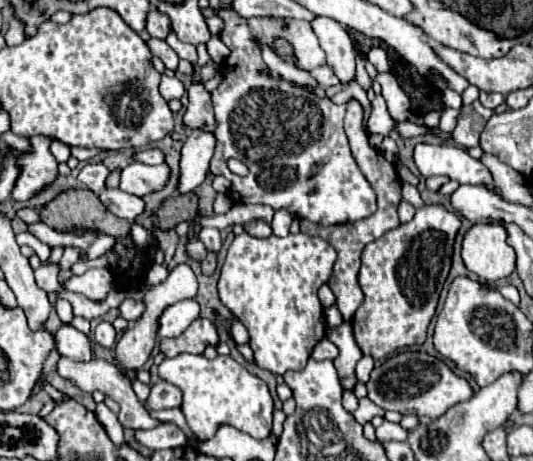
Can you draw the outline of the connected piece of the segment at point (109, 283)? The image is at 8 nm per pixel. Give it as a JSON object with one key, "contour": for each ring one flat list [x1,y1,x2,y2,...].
{"contour":[[91,268,81,276,71,276,65,280,65,288,83,294,89,300,103,300,109,290,115,288,115,280,109,268]]}

